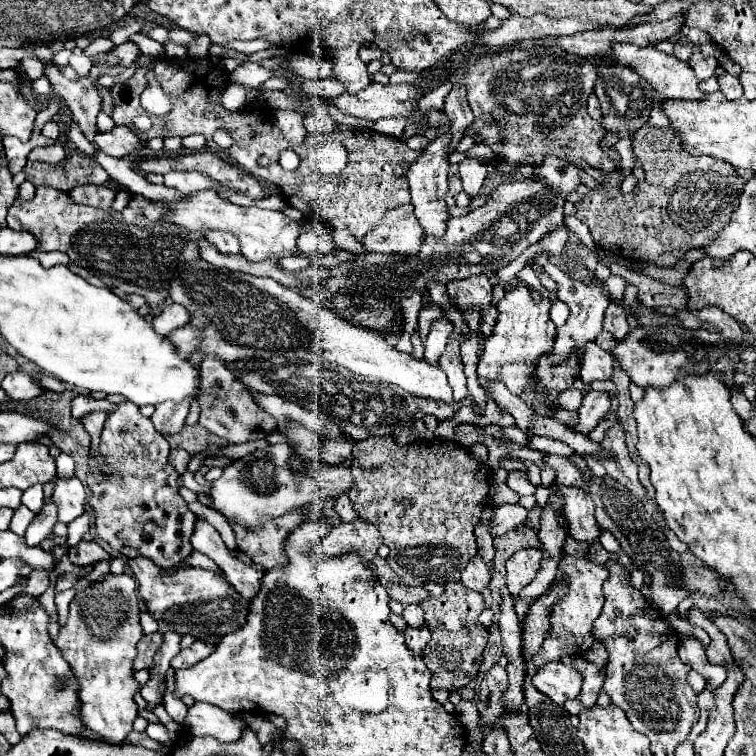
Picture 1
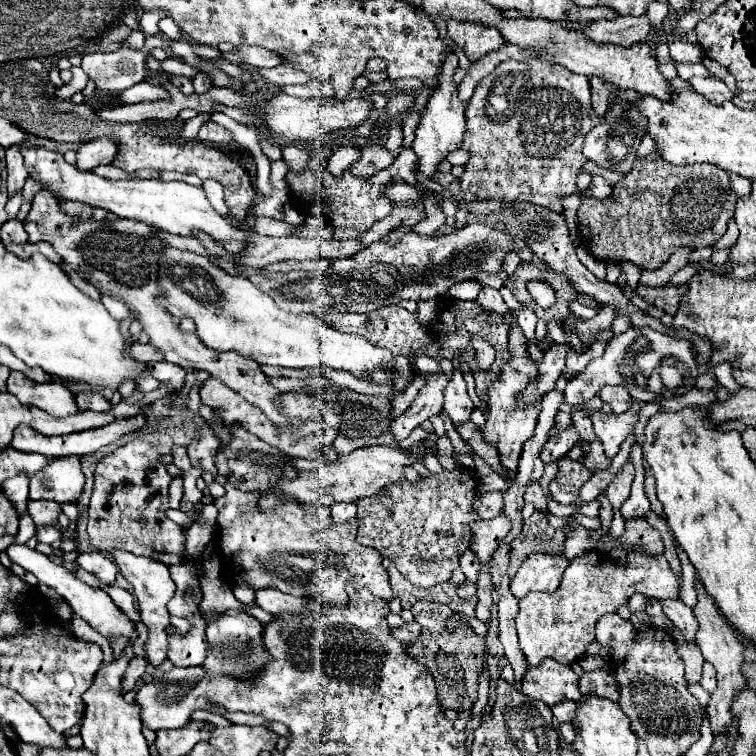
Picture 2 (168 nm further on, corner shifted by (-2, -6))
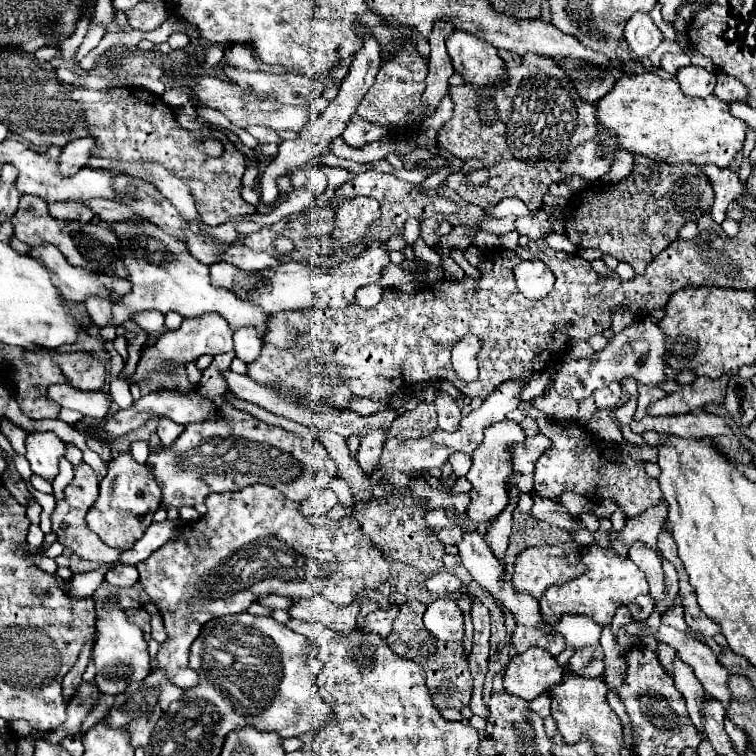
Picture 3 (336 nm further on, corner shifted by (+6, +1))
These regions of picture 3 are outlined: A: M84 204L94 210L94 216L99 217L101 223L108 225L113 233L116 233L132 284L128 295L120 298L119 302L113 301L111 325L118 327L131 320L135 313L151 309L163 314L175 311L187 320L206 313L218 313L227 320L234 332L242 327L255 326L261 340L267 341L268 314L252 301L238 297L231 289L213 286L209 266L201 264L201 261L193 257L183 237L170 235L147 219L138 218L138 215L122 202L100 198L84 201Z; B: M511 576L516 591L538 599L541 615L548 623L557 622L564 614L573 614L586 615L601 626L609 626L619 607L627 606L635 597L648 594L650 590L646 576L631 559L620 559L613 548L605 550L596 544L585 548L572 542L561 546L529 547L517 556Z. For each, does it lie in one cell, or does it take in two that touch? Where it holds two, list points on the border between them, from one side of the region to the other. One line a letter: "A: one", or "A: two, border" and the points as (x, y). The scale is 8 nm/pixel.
A: two, border (137, 218), (128, 217), (121, 220), (112, 220), (106, 224)
B: two, border (582, 548), (580, 559), (585, 572), (566, 583), (550, 586), (538, 600)

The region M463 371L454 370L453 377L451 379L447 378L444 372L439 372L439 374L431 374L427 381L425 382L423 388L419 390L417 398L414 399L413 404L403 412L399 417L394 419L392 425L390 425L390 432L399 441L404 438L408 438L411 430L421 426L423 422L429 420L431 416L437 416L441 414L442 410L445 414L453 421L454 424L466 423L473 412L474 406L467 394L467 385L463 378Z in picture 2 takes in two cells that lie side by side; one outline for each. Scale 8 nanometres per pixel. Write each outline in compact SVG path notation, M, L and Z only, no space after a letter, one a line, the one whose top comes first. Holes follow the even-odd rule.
M454 370L444 391L444 411L454 424L466 423L474 406L467 394L467 385L463 371Z
M444 372L431 374L427 378L413 404L390 425L390 432L398 441L408 438L411 430L421 426L431 416L441 414L444 410L444 391L448 382L449 378Z

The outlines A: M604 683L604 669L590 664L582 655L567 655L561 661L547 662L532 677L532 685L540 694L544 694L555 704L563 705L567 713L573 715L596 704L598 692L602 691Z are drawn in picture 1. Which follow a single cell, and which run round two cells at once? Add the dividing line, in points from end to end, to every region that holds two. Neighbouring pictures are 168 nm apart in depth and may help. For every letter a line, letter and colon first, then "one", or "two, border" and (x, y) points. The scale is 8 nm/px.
A: two, border (559, 661), (574, 667), (583, 678), (578, 695), (561, 704)

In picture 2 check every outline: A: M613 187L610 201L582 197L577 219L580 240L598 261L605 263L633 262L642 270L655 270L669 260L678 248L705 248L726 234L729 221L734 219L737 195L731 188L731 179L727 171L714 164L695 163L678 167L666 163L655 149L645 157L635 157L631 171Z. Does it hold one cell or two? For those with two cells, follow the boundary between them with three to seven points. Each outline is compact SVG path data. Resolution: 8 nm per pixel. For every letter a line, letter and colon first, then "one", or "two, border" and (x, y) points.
A: one

